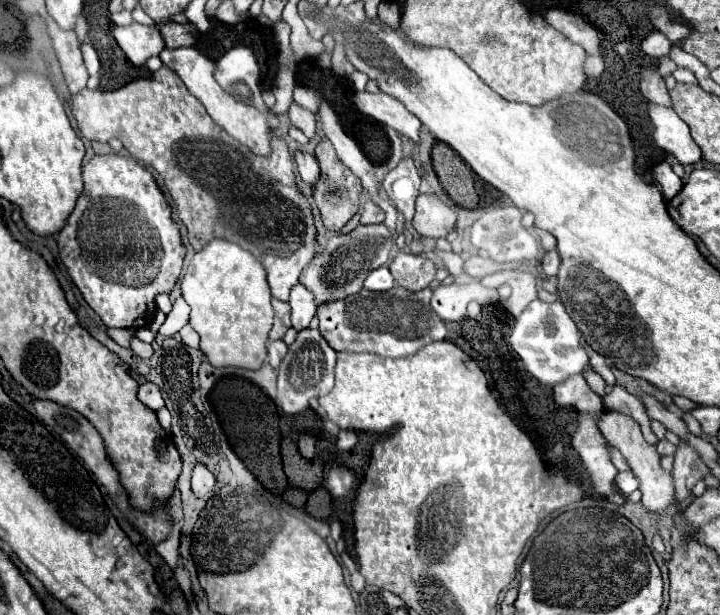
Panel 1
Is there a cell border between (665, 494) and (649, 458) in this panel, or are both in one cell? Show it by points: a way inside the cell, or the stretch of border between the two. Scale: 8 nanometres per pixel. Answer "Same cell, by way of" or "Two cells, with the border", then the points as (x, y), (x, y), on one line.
Same cell, by way of (664, 487)

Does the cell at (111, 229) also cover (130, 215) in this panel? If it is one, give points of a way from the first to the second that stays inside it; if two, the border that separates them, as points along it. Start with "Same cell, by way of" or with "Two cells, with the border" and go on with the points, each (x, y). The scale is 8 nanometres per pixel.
Same cell, by way of (118, 220)

